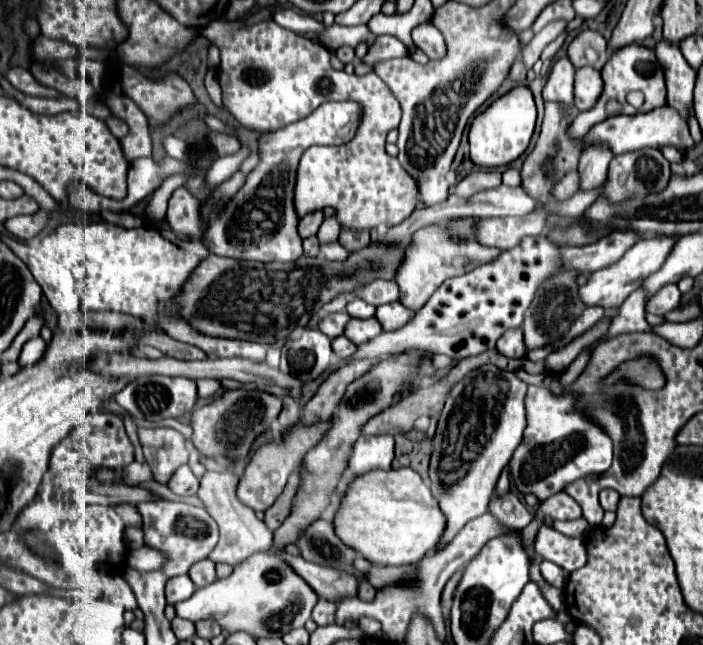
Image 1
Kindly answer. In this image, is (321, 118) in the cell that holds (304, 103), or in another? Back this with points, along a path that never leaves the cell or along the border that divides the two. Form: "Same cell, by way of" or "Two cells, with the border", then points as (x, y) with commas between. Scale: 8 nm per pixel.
Two cells, with the border (287, 125), (308, 117), (322, 103), (343, 101)

